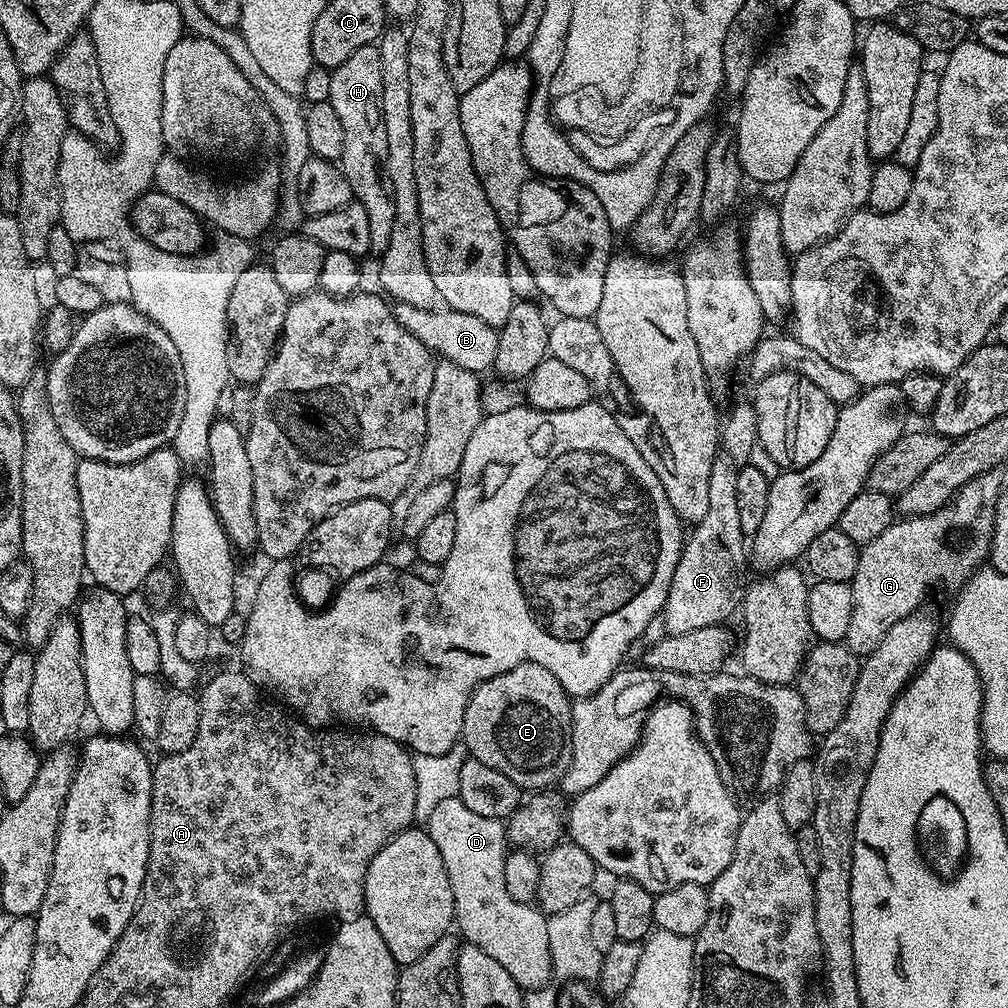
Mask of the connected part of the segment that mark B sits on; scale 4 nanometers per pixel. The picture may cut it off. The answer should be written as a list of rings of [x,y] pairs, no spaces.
[[[396,304],[394,311],[400,325],[410,330],[410,334],[418,338],[418,342],[422,342],[422,346],[426,346],[433,354],[439,354],[443,359],[454,362],[454,366],[462,366],[464,370],[477,374],[484,374],[484,371],[492,368],[500,333],[486,322],[482,322],[482,318],[474,318],[474,314],[462,314],[451,310],[440,312],[441,310],[405,304]]]

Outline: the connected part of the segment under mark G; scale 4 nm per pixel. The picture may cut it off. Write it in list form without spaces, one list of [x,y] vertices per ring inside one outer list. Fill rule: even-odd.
[[[995,468],[966,482],[937,512],[897,519],[874,542],[860,548],[858,566],[850,581],[854,611],[843,641],[847,648],[861,658],[873,652],[878,642],[886,638],[890,626],[917,611],[939,580],[953,590],[967,584],[992,551],[994,514],[1000,492],[1006,487],[1002,473]]]

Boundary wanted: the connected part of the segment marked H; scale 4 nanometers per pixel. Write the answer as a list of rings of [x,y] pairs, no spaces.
[[[376,44],[362,46],[362,50],[354,50],[342,66],[331,69],[330,94],[328,103],[334,106],[338,118],[342,122],[342,131],[346,133],[342,142],[342,154],[339,158],[340,169],[344,172],[346,182],[350,182],[350,190],[355,203],[366,210],[366,219],[370,221],[370,246],[372,252],[379,254],[390,246],[390,234],[394,234],[394,194],[388,181],[386,166],[386,126],[382,118],[382,58]]]

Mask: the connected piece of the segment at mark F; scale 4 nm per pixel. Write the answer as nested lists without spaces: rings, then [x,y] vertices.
[[[717,458],[714,470],[710,470],[710,507],[704,517],[687,533],[684,550],[680,553],[680,561],[674,570],[674,578],[670,582],[668,597],[664,603],[664,630],[669,636],[687,634],[699,627],[723,625],[732,611],[737,611],[738,597],[742,592],[740,576],[736,567],[740,559],[746,556],[746,538],[742,534],[742,521],[738,519],[738,482],[736,481],[737,465],[727,458]]]

